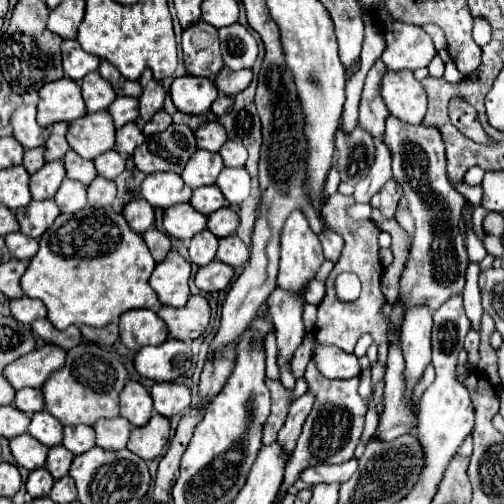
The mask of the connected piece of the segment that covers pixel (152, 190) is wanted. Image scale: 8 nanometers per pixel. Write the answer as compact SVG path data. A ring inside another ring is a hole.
M157 172L145 177L141 185L141 195L153 207L167 209L171 205L189 201L191 189L183 183L181 175L173 172Z

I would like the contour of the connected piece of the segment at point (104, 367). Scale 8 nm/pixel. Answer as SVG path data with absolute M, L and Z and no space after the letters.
M85 341L67 351L65 367L59 373L53 373L41 391L45 397L45 409L53 417L63 421L63 425L93 425L101 417L119 417L119 393L125 387L125 383L127 383L127 371L123 363L105 347Z

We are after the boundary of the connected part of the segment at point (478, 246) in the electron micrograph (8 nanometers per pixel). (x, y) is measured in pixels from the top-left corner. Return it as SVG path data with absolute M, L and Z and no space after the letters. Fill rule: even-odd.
M467 223L467 255L469 255L469 263L481 263L483 257L487 255L483 243L475 237L471 223Z

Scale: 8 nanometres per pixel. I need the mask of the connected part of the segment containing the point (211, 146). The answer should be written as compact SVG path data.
M207 121L199 125L199 129L195 131L195 137L197 137L199 149L207 149L207 151L219 151L221 145L227 141L227 133L223 125L219 125L217 121Z

